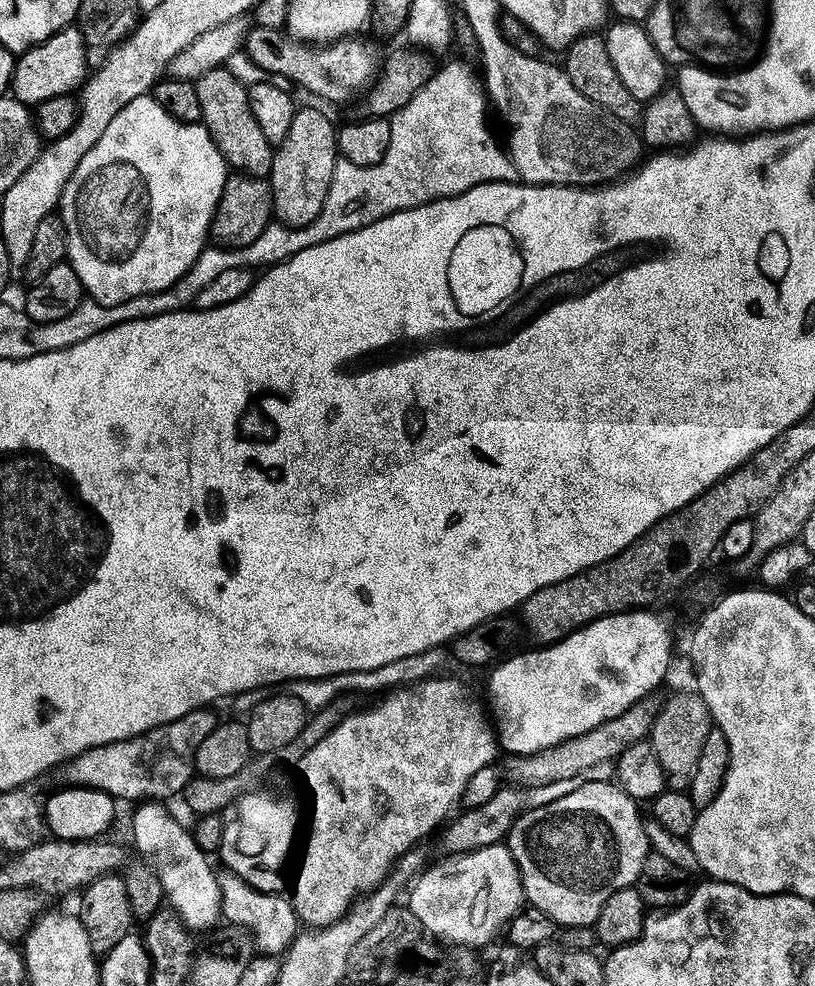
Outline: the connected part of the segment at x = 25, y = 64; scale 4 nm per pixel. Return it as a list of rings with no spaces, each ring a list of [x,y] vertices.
[[[75,26],[59,28],[53,36],[46,37],[41,44],[27,48],[16,56],[10,92],[24,105],[35,106],[46,98],[75,93],[83,85],[89,72],[86,50],[79,28]]]

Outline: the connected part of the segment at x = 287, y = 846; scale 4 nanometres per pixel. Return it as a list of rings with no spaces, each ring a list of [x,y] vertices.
[[[261,790],[236,801],[230,812],[232,817],[224,820],[218,856],[224,859],[223,867],[227,871],[233,872],[259,892],[280,894],[287,884],[289,887],[290,873],[294,868],[292,855],[298,852],[296,835],[300,832],[300,812],[294,801],[274,793],[272,790]]]

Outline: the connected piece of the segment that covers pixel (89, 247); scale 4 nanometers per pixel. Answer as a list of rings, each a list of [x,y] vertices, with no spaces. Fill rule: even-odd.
[[[151,94],[134,98],[134,102],[118,110],[102,138],[78,162],[58,205],[58,215],[65,225],[80,224],[80,240],[85,248],[69,247],[66,260],[77,272],[83,291],[99,304],[114,306],[174,286],[206,247],[212,215],[229,175],[223,154],[203,124],[178,122],[154,102]]]

